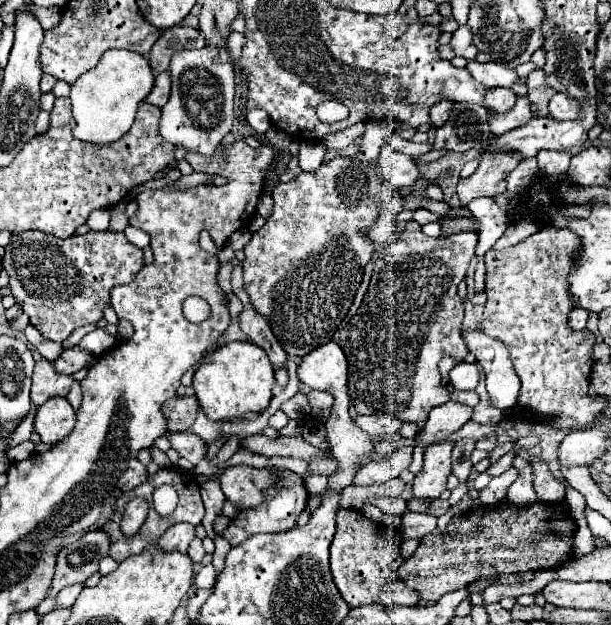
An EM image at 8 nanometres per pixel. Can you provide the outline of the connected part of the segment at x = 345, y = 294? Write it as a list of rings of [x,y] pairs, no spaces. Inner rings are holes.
[[[336,157],[336,159],[328,161],[328,163],[322,163],[322,165],[320,165],[316,171],[312,171],[312,173],[300,173],[296,179],[292,179],[292,181],[288,181],[288,183],[278,183],[278,185],[274,187],[274,191],[272,191],[274,211],[272,211],[272,215],[266,219],[264,227],[258,229],[258,231],[252,235],[252,241],[244,247],[246,259],[244,259],[242,267],[244,267],[244,287],[246,287],[248,295],[250,295],[252,307],[256,309],[258,315],[262,315],[262,317],[268,321],[268,325],[272,327],[272,333],[276,335],[276,339],[280,341],[282,349],[284,349],[290,357],[304,357],[306,353],[318,349],[318,345],[328,343],[328,341],[332,339],[334,331],[338,329],[338,325],[342,323],[344,315],[348,313],[348,309],[350,309],[350,305],[352,305],[352,299],[354,299],[354,293],[356,293],[356,289],[358,289],[358,285],[360,285],[360,281],[362,281],[364,267],[366,267],[366,263],[370,261],[370,257],[372,257],[372,253],[374,253],[374,241],[368,237],[368,233],[370,233],[370,229],[374,227],[374,223],[378,221],[378,209],[376,209],[376,205],[378,205],[378,201],[380,201],[380,191],[382,191],[382,189],[384,189],[384,187],[382,187],[382,183],[380,183],[380,179],[378,179],[376,173],[368,167],[368,163],[364,163],[364,161],[354,163],[352,159],[344,159],[344,157]]]

